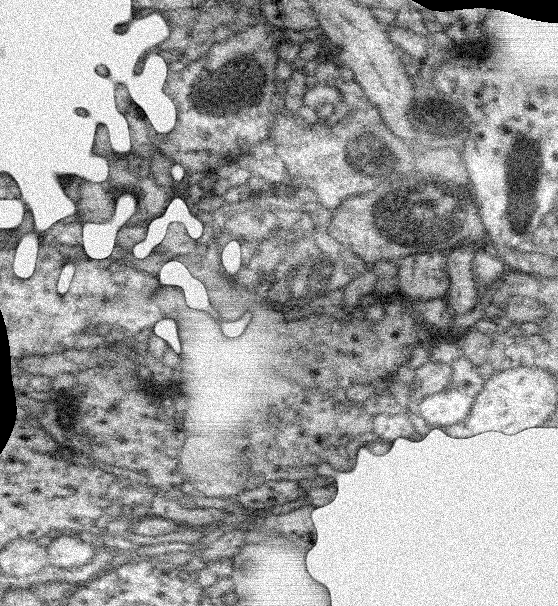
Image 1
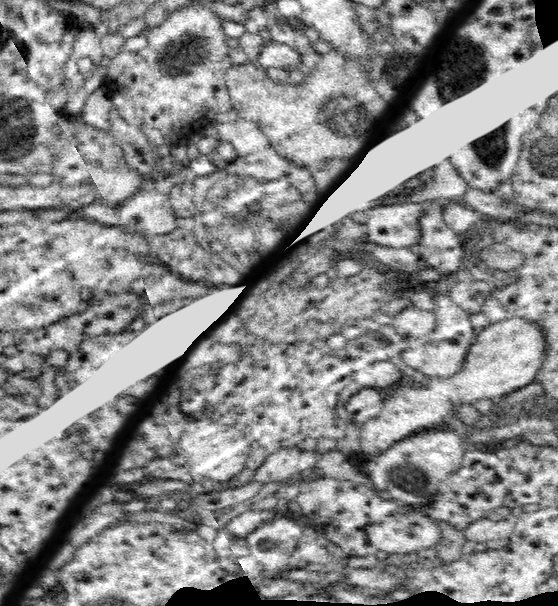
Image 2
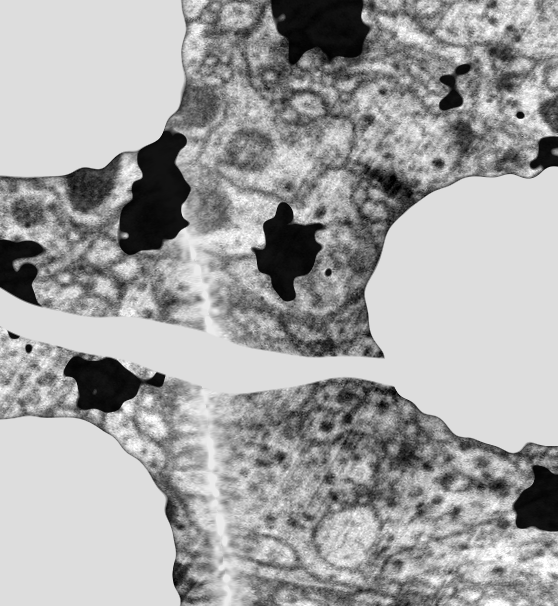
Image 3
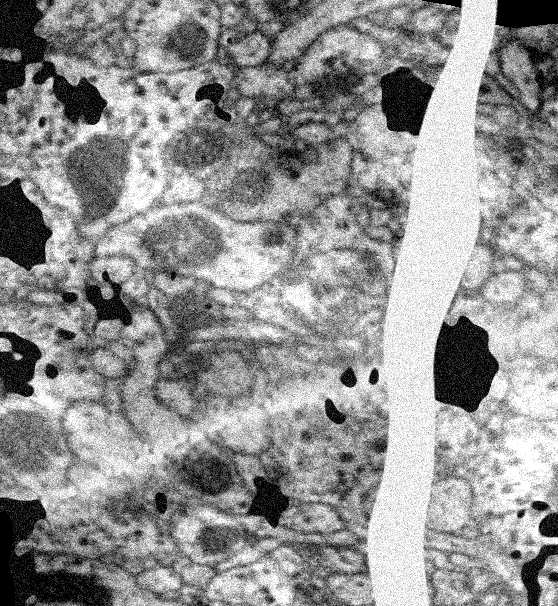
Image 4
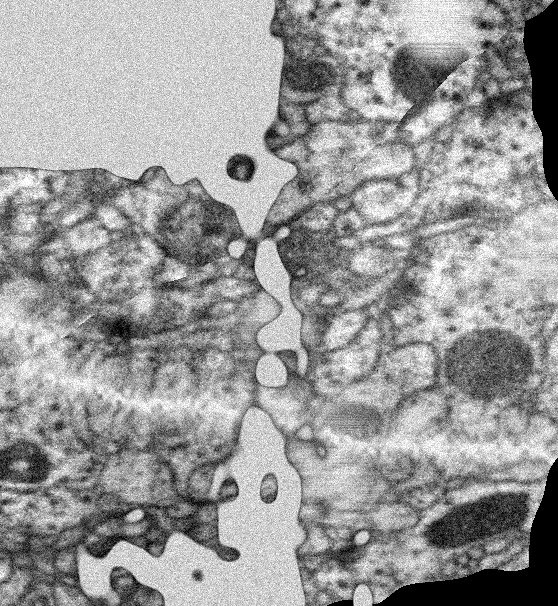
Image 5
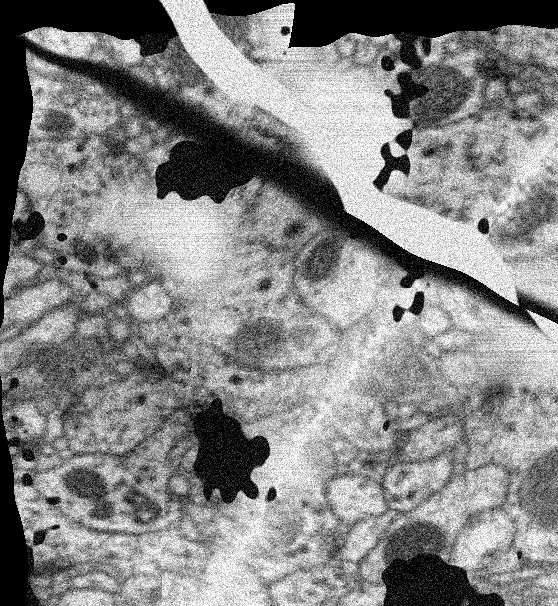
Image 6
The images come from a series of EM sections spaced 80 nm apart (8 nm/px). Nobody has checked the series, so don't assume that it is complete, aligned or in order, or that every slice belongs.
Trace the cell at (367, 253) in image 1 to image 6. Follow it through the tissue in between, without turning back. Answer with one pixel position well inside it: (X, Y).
(354, 271)

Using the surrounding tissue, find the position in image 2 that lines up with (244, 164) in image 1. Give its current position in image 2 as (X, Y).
(215, 129)

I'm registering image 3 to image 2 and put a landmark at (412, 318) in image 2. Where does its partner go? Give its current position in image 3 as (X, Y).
(150, 421)

